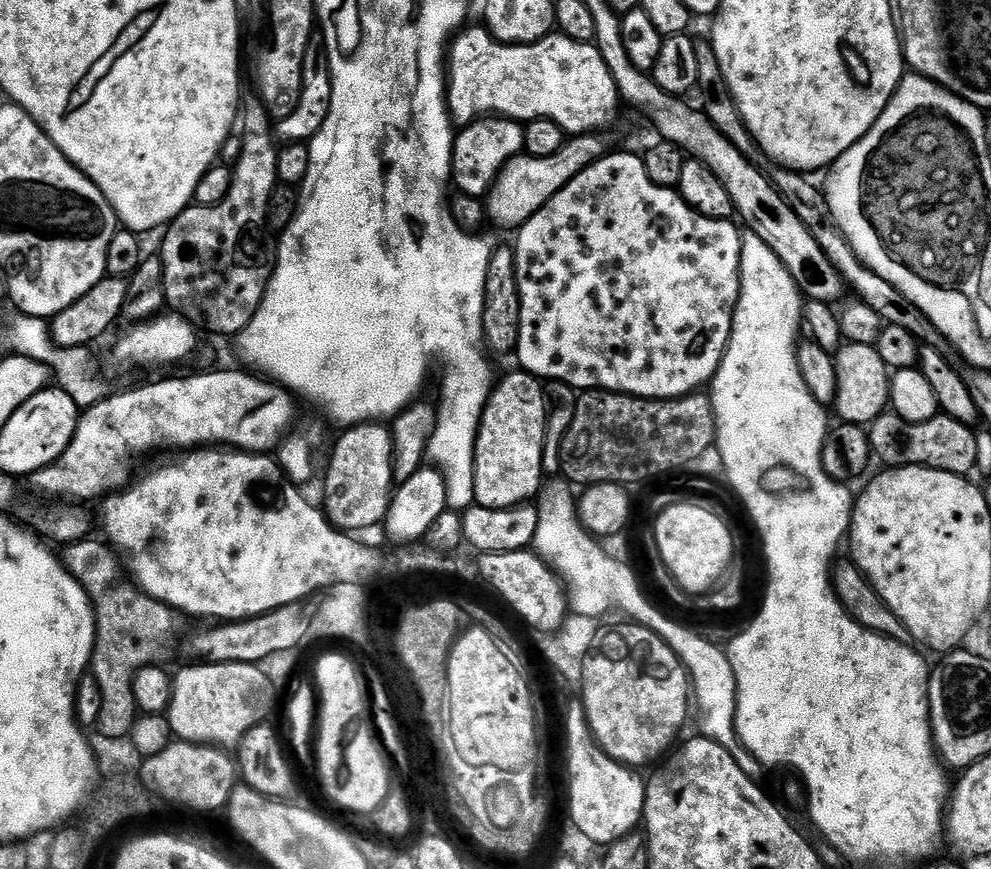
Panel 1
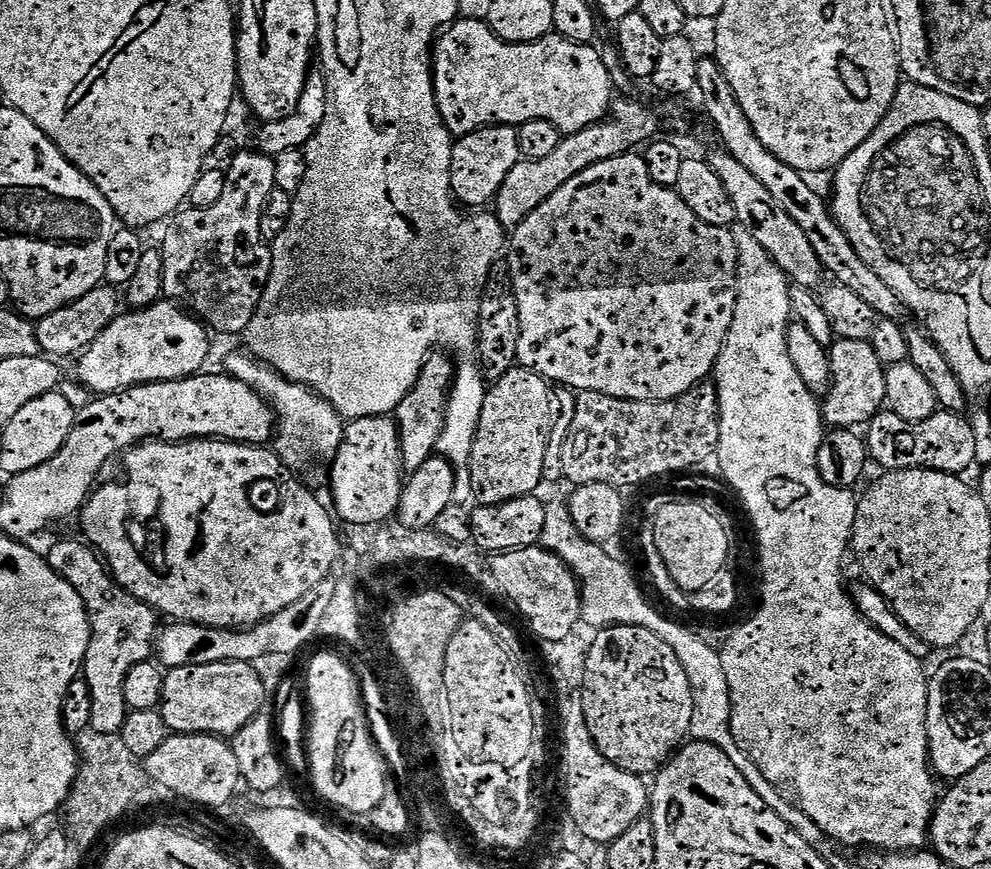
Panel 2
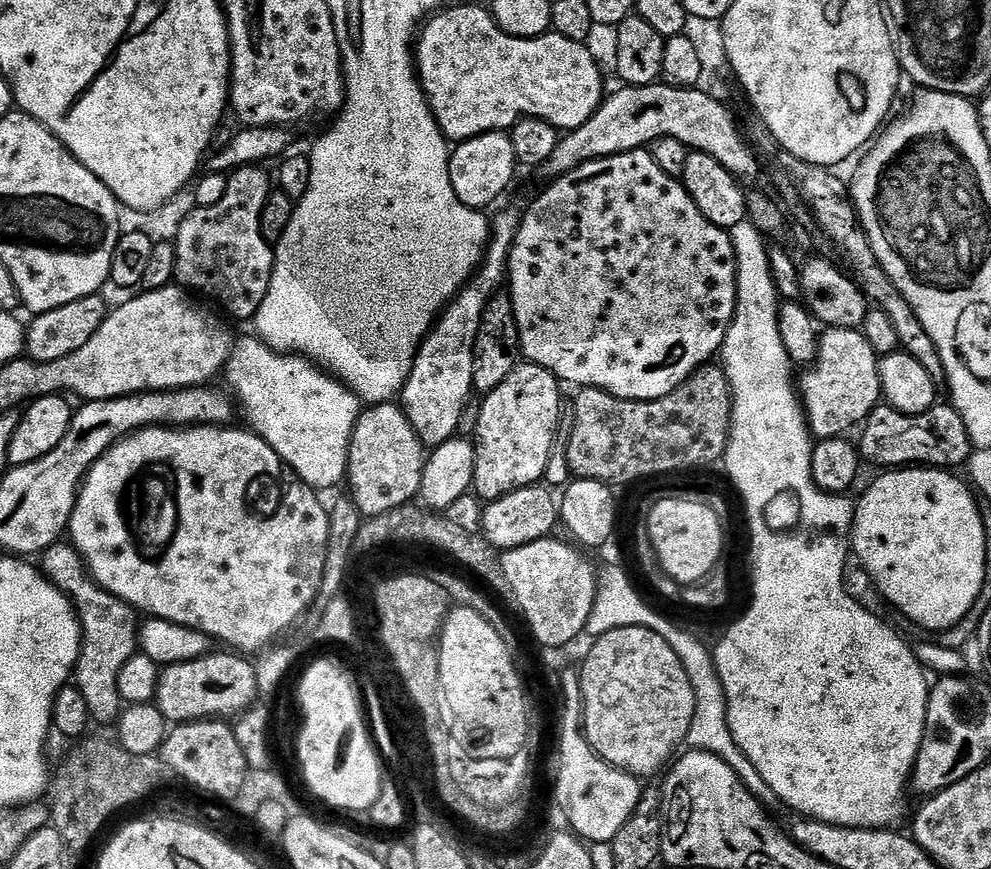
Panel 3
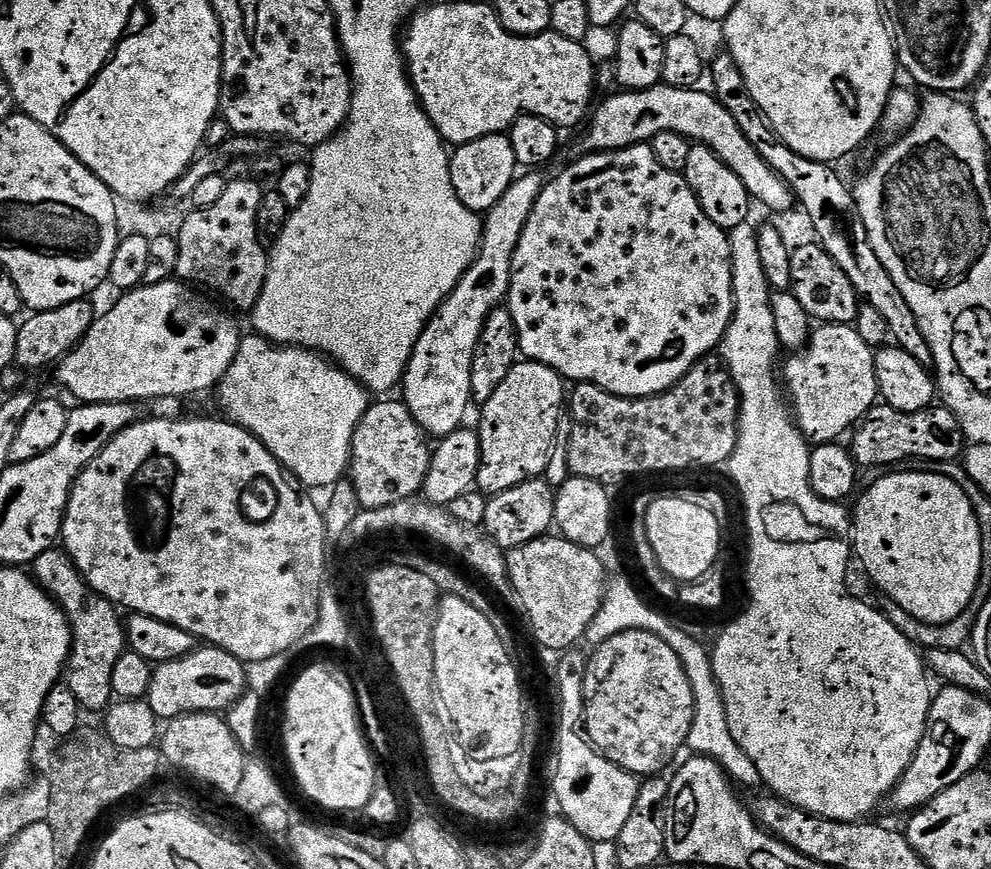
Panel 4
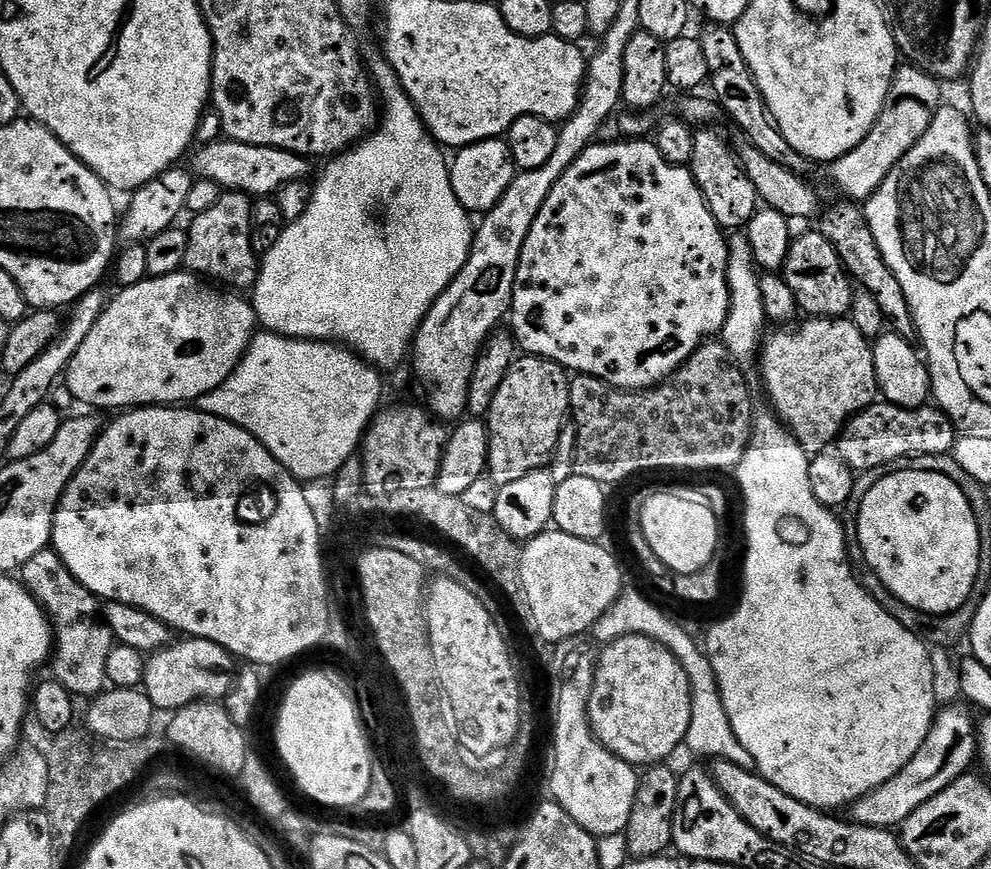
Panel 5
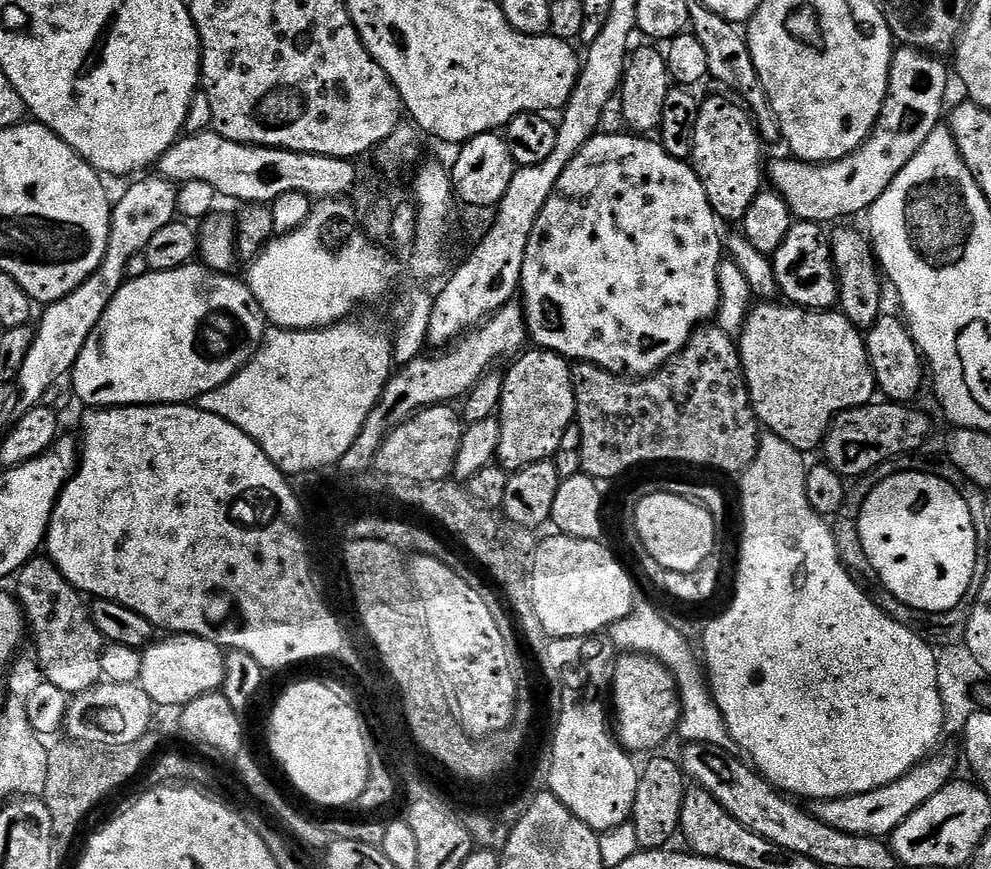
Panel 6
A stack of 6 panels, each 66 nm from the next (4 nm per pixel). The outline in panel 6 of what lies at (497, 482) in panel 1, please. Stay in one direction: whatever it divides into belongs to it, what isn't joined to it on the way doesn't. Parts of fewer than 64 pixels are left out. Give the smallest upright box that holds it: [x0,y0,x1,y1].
[496,351,576,474]

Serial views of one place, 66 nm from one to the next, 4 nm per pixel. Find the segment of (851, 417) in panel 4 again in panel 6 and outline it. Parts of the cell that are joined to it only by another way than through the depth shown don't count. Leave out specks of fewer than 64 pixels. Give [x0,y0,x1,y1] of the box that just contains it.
[738,302,877,454]

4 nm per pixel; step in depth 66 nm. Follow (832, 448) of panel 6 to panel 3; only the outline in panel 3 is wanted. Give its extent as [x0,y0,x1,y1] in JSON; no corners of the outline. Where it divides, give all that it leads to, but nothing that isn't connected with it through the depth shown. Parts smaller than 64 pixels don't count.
[858,403,973,470]

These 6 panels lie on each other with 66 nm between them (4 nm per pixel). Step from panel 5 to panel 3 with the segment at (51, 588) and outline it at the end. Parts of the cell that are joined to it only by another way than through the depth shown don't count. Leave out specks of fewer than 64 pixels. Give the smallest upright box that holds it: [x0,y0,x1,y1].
[42,542,140,725]

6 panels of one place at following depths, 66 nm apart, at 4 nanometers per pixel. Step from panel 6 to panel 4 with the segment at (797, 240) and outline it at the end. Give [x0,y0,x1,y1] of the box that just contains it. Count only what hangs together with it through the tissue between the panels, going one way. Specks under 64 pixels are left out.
[791,243,862,325]

